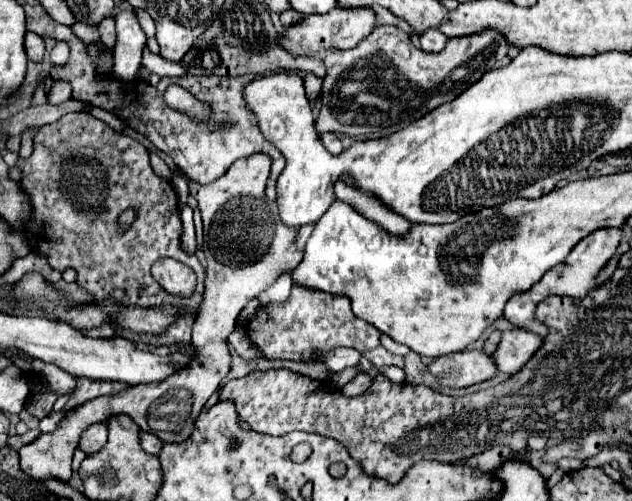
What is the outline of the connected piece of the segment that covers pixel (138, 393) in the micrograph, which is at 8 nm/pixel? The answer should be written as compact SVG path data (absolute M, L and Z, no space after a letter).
M257 153L235 161L229 171L213 183L195 185L189 181L189 191L199 201L199 211L203 217L203 251L207 257L205 297L199 307L199 317L193 325L193 345L195 349L203 349L203 353L207 353L207 365L191 365L191 369L179 369L179 373L175 373L175 377L167 377L167 381L133 385L117 395L97 397L83 403L81 407L71 409L53 433L43 433L39 439L19 449L19 465L23 473L35 481L59 479L69 483L71 459L83 427L105 421L119 413L129 415L143 431L153 433L165 443L181 443L191 437L203 405L219 389L219 383L229 373L231 355L225 341L237 325L239 311L251 299L259 297L259 293L271 287L283 273L291 273L303 259L303 251L295 245L297 229L287 227L279 217L275 201L265 199L269 167L271 159L263 153Z

